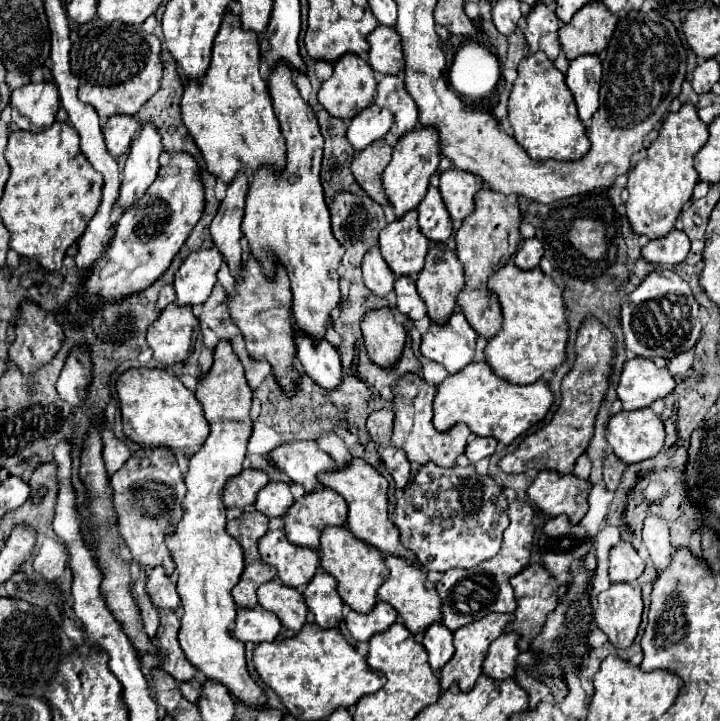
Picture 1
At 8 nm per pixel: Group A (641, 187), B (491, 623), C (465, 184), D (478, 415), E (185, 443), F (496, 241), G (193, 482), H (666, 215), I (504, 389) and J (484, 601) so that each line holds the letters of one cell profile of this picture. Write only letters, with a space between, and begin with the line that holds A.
A H
B
C
D I
E
F
G
J

